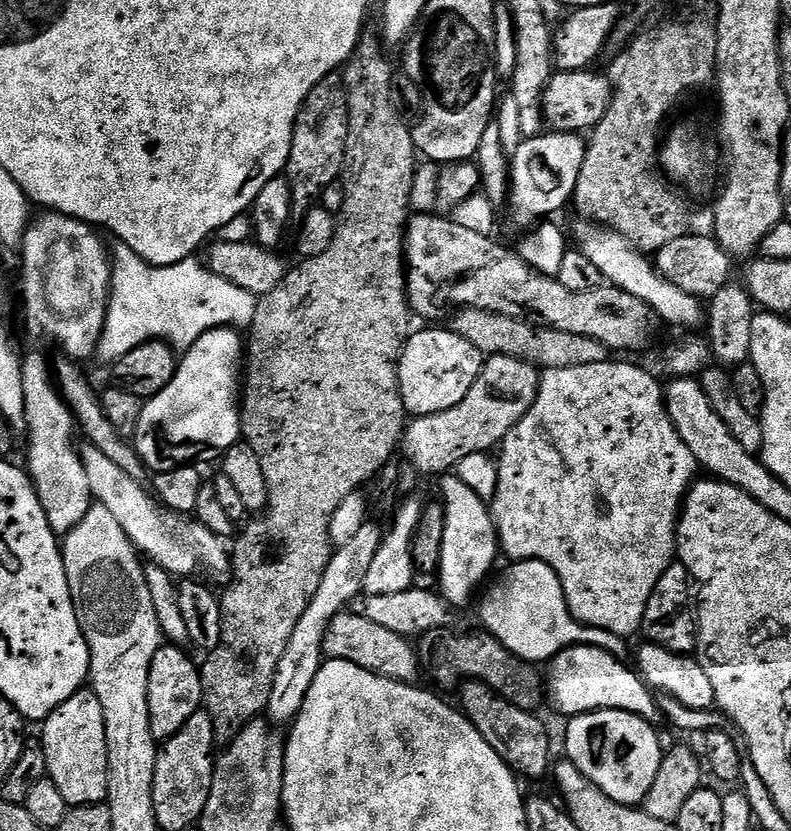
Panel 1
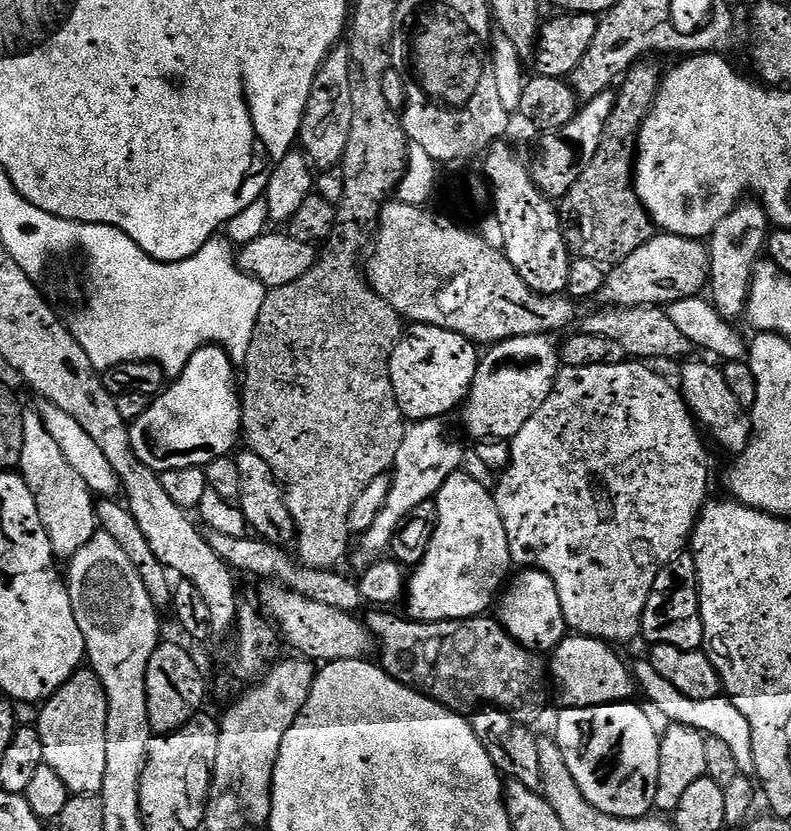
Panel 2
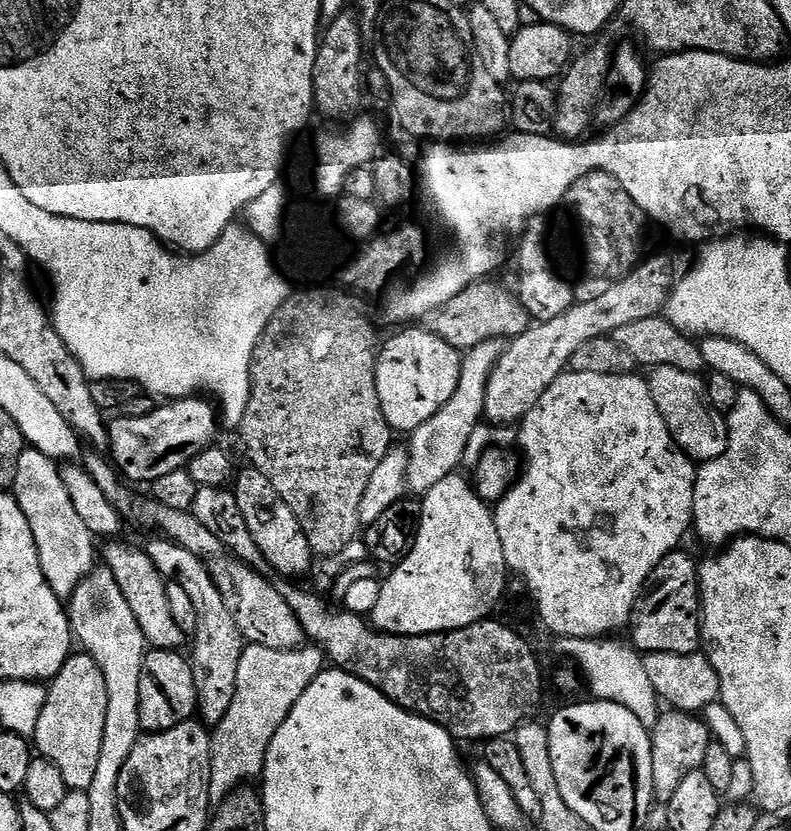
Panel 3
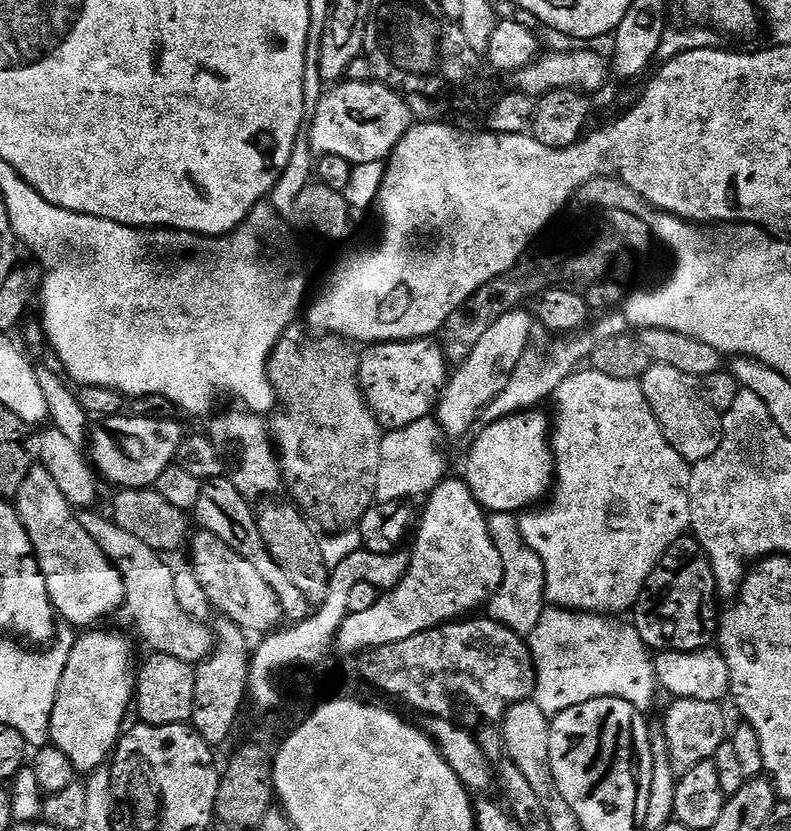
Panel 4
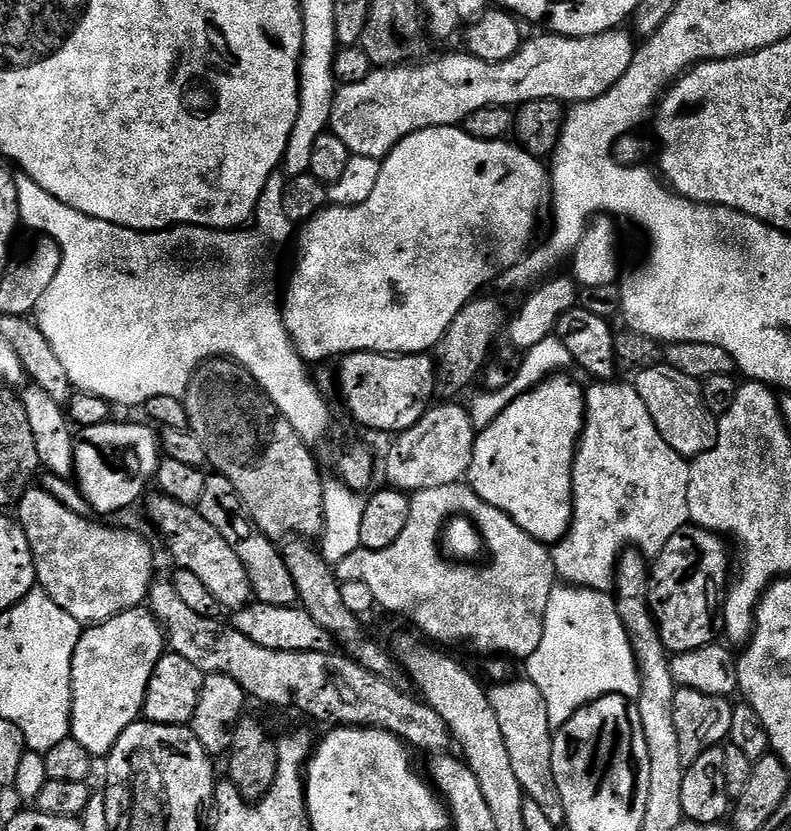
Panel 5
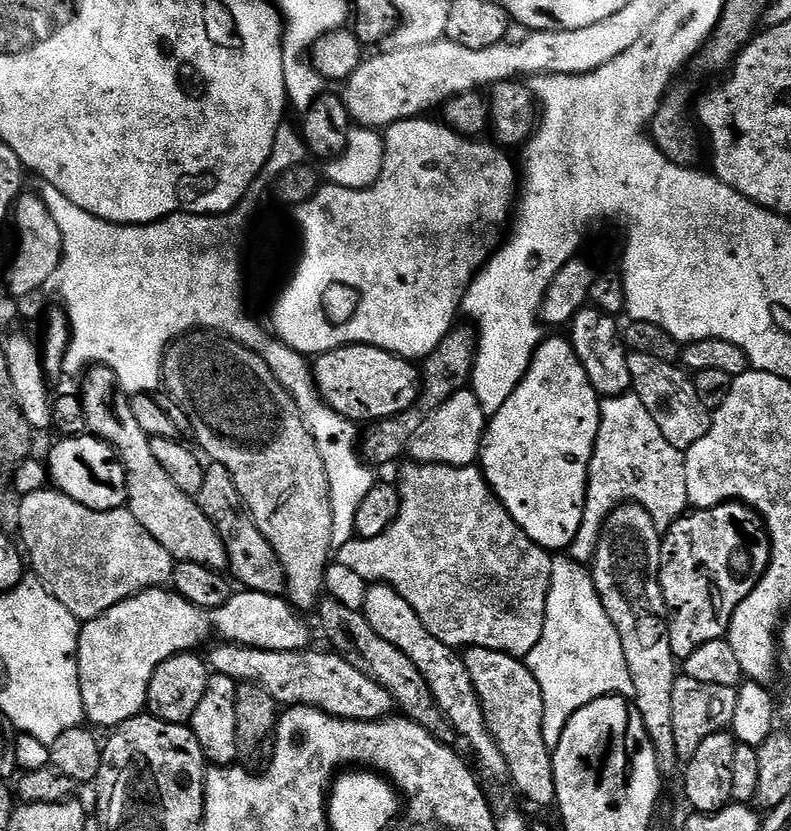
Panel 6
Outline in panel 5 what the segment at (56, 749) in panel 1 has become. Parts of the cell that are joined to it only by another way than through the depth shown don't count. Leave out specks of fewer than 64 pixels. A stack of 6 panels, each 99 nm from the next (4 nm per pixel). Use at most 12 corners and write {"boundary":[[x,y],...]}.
{"boundary":[[131,608],[72,655],[71,739],[107,757],[141,719],[166,637]]}

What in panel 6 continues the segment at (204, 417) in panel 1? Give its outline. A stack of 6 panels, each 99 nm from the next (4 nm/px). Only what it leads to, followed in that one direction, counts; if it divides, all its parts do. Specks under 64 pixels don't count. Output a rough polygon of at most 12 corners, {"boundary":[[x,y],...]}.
{"boundary":[[91,434],[46,456],[55,491],[99,512],[127,505],[116,451]]}

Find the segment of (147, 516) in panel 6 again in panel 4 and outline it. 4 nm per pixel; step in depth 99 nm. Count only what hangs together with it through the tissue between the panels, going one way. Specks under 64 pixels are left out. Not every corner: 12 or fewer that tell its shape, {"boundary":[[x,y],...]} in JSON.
{"boundary":[[191,537],[192,573],[208,604],[249,634],[282,609],[266,578],[222,538]]}

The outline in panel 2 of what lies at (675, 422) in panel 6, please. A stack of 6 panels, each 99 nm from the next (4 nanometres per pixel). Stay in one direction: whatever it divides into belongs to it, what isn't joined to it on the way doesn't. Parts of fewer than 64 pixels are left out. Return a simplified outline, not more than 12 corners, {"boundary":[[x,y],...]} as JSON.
{"boundary":[[688,364],[679,391],[720,448],[743,452],[752,420],[712,364]]}

